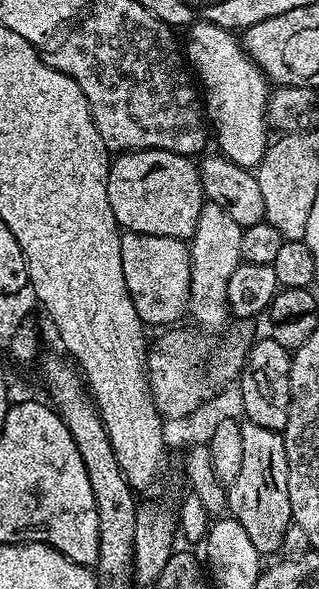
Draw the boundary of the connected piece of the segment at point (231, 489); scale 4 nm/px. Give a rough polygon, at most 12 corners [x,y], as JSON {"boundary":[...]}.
{"boundary":[[241,423],[227,511],[261,554],[293,527],[284,437]]}

